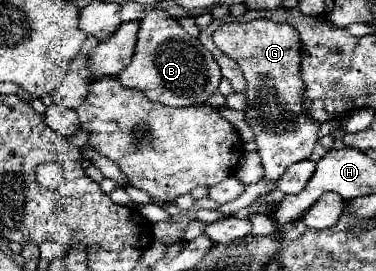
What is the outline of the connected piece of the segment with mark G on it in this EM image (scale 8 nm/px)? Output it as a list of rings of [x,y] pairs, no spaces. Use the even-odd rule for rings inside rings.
[[[259,18],[245,24],[241,22],[223,24],[219,30],[215,30],[212,39],[215,46],[221,52],[229,54],[243,70],[243,76],[247,80],[247,104],[249,104],[245,118],[257,136],[257,146],[259,146],[263,168],[265,168],[265,178],[279,180],[291,164],[309,158],[309,154],[313,152],[317,144],[317,132],[319,132],[319,124],[313,122],[307,114],[303,114],[303,80],[299,74],[299,62],[301,62],[299,34],[295,34],[295,30],[289,24],[277,24],[273,20]]]

